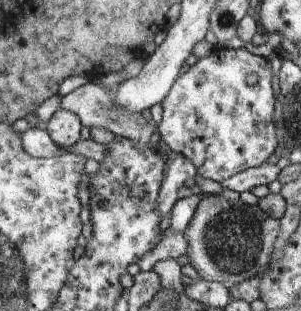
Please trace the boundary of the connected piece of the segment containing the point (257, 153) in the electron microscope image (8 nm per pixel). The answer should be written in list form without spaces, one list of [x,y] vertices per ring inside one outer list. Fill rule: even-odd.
[[[244,47],[238,49],[228,48],[215,48],[211,55],[202,57],[194,65],[192,65],[185,73],[178,77],[178,80],[174,83],[169,95],[162,102],[162,119],[159,125],[159,133],[161,136],[160,143],[164,146],[164,149],[169,149],[172,155],[184,154],[184,156],[190,158],[190,160],[196,165],[198,175],[211,181],[223,183],[225,180],[248,170],[249,168],[259,167],[261,164],[266,163],[266,160],[274,154],[276,146],[278,146],[279,140],[277,137],[277,126],[274,122],[274,72],[272,72],[272,64],[268,57],[258,56],[258,54],[252,54],[250,50],[246,50]],[[250,74],[257,74],[258,82],[254,85],[248,84],[248,76]]]

